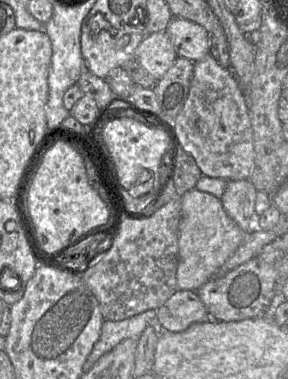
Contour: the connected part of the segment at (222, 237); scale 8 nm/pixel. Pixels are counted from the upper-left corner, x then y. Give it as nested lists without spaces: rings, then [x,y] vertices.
[[[196,188],[181,198],[179,225],[177,288],[197,291],[216,275],[219,268],[244,242],[247,233],[225,212],[221,200]]]

